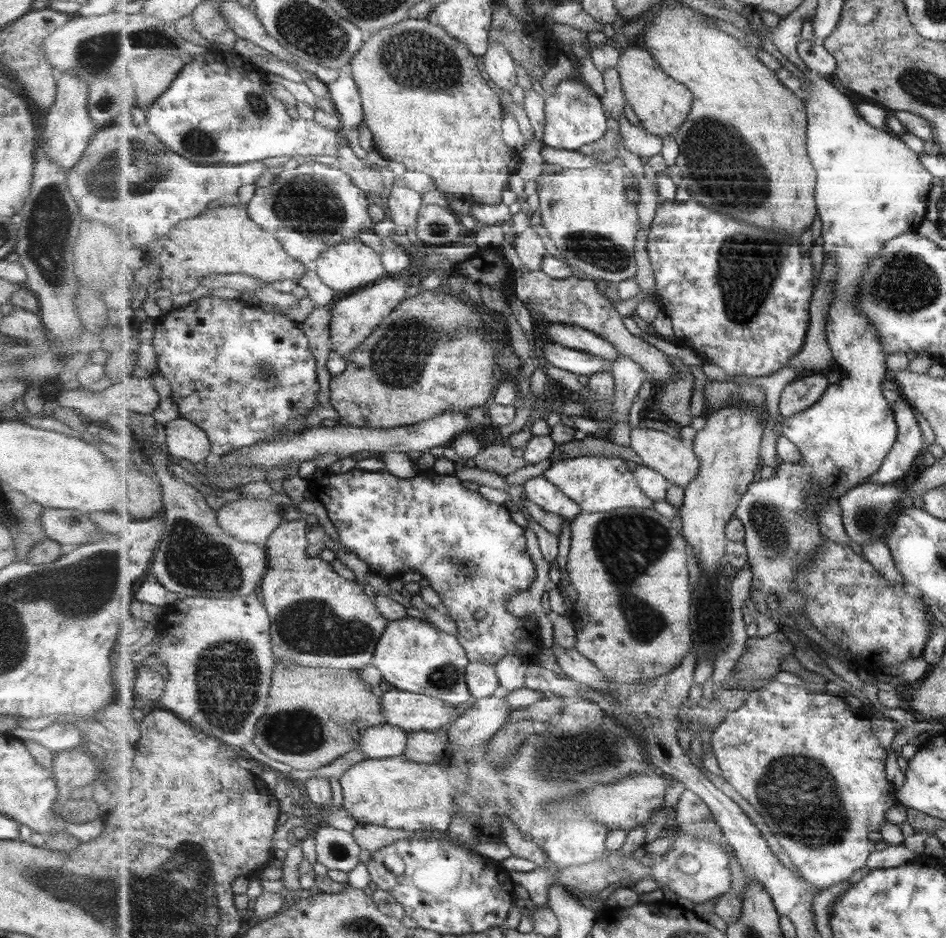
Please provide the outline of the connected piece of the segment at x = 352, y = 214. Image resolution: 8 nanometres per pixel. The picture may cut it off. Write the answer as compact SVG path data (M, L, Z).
M305 162L295 167L281 171L274 183L266 187L257 187L252 199L247 203L248 213L257 224L267 232L272 233L284 245L297 262L303 262L307 267L313 267L316 260L332 246L343 242L346 238L359 236L366 228L373 228L373 220L369 216L368 192L352 181L352 176L337 166L325 163Z

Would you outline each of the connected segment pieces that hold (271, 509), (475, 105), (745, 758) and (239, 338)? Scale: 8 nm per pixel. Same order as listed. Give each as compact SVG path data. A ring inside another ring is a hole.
M239 499L237 501L229 501L218 510L217 516L221 528L234 536L238 540L247 544L257 544L257 546L265 547L269 542L269 537L285 522L283 513L288 506L279 506L265 499Z
M408 18L402 20L400 23L391 26L391 28L380 29L379 34L375 32L370 38L364 42L364 46L353 57L351 62L352 76L356 80L357 86L360 90L362 103L364 106L364 122L370 128L371 133L374 135L374 142L376 150L386 159L402 162L405 164L407 170L414 170L415 172L423 172L437 174L432 176L435 182L439 182L437 188L445 192L455 192L461 194L457 196L463 201L472 203L485 203L485 204L499 204L503 203L503 193L507 180L516 173L519 161L519 151L511 148L504 140L504 125L503 125L503 105L501 105L501 98L487 82L487 76L483 72L481 62L477 60L477 55L471 52L468 44L462 40L451 36L440 24L435 24L428 18L417 19ZM443 174L447 174L449 178L445 180L447 184L443 186Z
M770 680L768 684L754 690L750 699L741 708L728 714L724 722L713 730L711 737L713 754L722 770L722 776L761 815L791 862L796 868L799 868L801 876L811 884L815 884L817 888L827 889L829 886L839 884L844 880L848 881L857 870L865 871L869 856L874 851L873 843L869 840L869 834L871 832L881 832L883 824L887 824L885 812L901 804L898 799L898 788L887 776L886 760L888 759L889 749L883 748L879 738L871 730L873 720L871 712L867 712L864 707L851 699L835 696L825 691L817 693L804 685L787 685L783 682Z
M205 295L191 300L185 307L166 312L156 323L154 344L157 356L159 356L158 378L164 386L165 392L179 406L182 418L192 420L207 432L212 442L212 452L220 457L225 457L243 447L251 447L266 438L272 438L290 420L299 417L305 411L315 410L315 406L319 404L321 384L319 384L319 376L317 376L317 360L311 351L309 338L305 336L305 332L301 330L301 325L296 320L277 309L267 310L259 305L250 305L242 302L241 298L222 300L217 296Z

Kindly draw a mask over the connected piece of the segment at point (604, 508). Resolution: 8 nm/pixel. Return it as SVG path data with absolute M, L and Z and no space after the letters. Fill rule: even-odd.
M593 455L568 458L553 462L544 476L577 501L583 513L609 512L618 508L653 509L655 504L641 488L636 474L627 468L625 459Z

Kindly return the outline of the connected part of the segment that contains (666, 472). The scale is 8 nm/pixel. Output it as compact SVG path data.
M641 425L632 430L632 441L630 447L639 455L643 463L649 468L656 469L673 485L687 488L693 480L697 480L697 476L701 472L701 460L697 456L695 449L683 439L674 438L667 432L642 427Z

